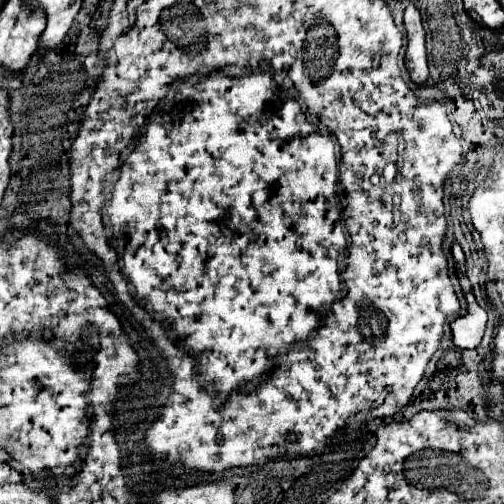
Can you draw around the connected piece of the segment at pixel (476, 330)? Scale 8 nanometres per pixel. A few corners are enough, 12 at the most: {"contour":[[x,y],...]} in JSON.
{"contour":[[462,278],[468,312],[450,324],[458,348],[476,348],[484,336],[486,312]]}

